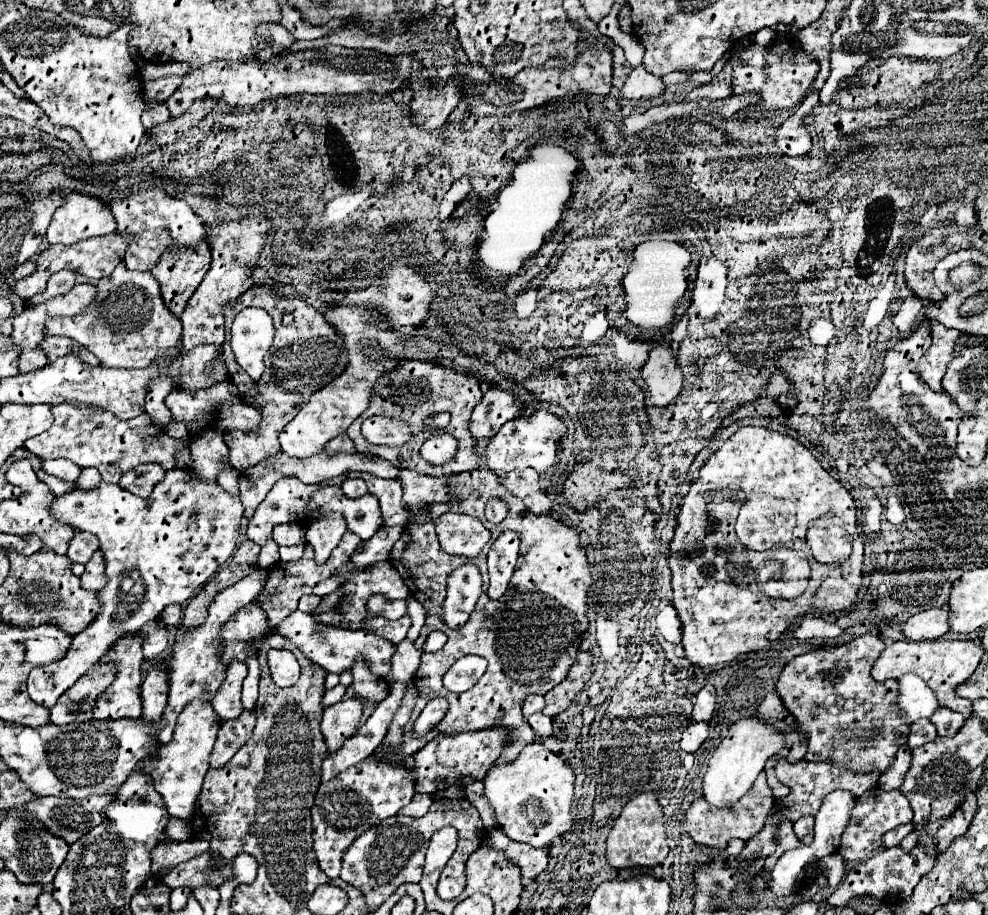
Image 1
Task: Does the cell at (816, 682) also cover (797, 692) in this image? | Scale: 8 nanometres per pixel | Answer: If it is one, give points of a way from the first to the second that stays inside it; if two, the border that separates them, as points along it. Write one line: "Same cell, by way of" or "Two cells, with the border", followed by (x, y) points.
Same cell, by way of (797, 689)

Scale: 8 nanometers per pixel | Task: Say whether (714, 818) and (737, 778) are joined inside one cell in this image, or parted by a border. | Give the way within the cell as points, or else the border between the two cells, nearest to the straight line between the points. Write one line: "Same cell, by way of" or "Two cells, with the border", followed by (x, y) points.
Two cells, with the border (704, 796), (704, 799), (714, 807), (733, 807), (744, 795), (748, 794), (748, 791), (754, 786), (758, 775), (764, 770)

